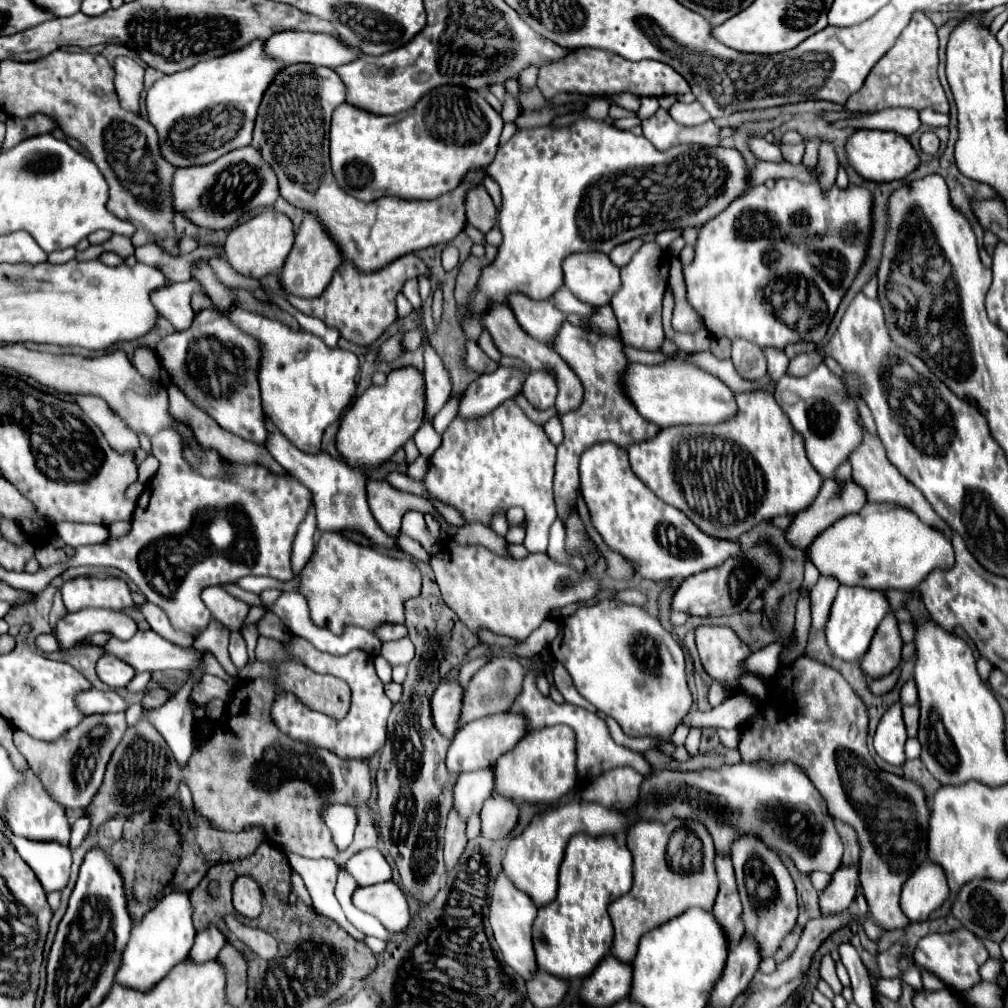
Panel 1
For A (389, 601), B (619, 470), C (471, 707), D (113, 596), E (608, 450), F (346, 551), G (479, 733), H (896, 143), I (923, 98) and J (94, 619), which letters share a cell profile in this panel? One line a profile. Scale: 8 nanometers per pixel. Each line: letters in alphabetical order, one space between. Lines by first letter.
A F
B E
C
D
G
H
I
J

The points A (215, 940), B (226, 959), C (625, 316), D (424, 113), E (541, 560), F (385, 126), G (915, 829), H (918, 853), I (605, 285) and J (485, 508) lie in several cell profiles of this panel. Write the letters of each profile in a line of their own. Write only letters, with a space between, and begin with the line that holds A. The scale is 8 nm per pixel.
A
B
C
D F
E
G H
I
J

